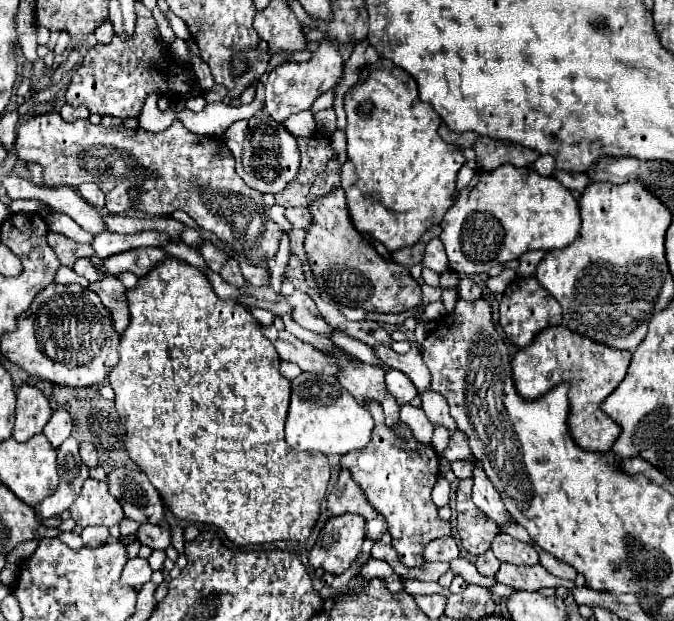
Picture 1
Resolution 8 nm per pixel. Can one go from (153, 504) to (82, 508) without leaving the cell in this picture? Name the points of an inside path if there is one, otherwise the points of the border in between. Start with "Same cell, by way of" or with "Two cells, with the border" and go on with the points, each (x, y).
Two cells, with the border (106, 482), (106, 484), (109, 486), (109, 491), (119, 500), (119, 503), (121, 504), (121, 507), (124, 511), (124, 518)

